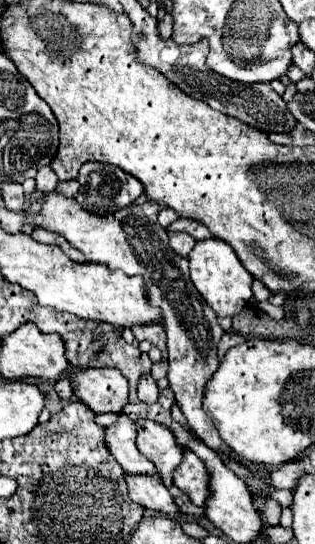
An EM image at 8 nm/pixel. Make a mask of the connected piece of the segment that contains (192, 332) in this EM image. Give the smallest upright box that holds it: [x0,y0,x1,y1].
[25,192,235,458]

